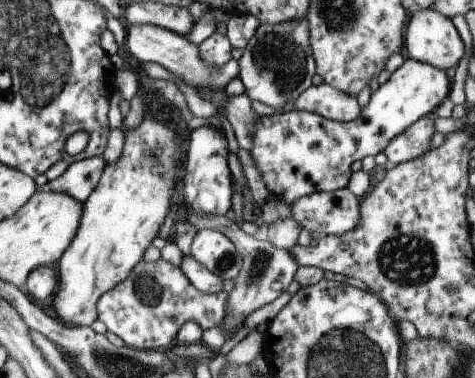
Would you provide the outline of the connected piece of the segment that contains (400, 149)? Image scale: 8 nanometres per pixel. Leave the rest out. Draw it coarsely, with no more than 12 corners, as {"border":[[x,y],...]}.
{"border":[[422,116],[382,151],[388,166],[428,150],[433,121]]}

